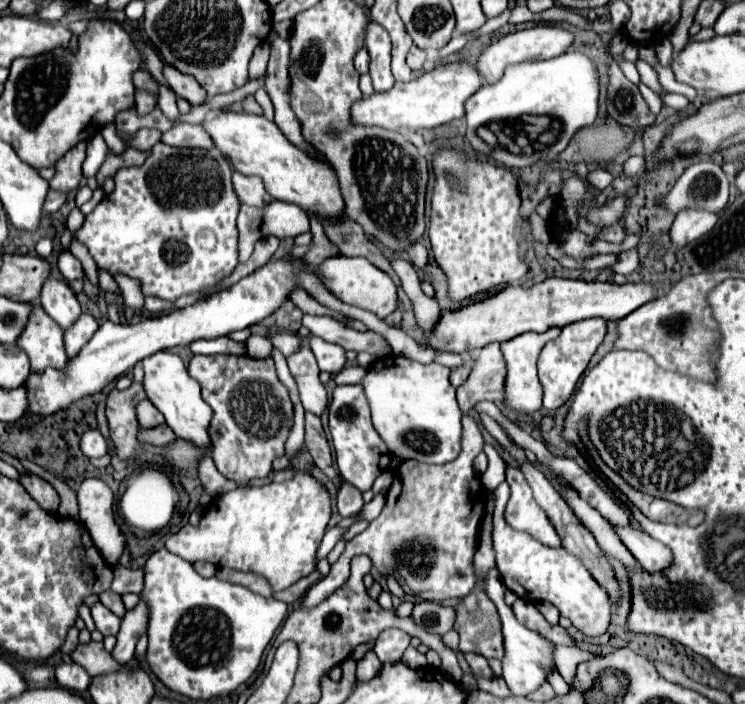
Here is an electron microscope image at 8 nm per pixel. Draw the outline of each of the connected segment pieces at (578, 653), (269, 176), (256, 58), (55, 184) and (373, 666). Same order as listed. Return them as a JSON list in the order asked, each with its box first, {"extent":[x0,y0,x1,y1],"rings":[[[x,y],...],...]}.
[{"extent":[555,646,599,682],"rings":[[[557,646],[555,650],[557,650],[557,652],[555,652],[557,668],[559,668],[561,676],[563,676],[567,682],[569,682],[571,676],[575,674],[575,668],[577,668],[579,662],[599,658],[599,654],[589,652],[589,650],[581,650],[579,646]]]},{"extent":[203,110,345,220],"rings":[[[229,110],[205,120],[203,124],[215,146],[233,162],[233,168],[245,176],[259,176],[273,198],[293,202],[319,220],[321,216],[333,216],[333,220],[337,220],[337,216],[345,216],[345,202],[335,170],[327,162],[319,162],[307,152],[301,152],[295,144],[289,144],[275,122],[265,116]]]},{"extent":[249,42,269,80],"rings":[[[263,42],[255,48],[253,58],[249,62],[249,80],[257,80],[265,74],[267,70],[267,60],[269,60],[269,46]]]},{"extent":[49,142,87,194],"rings":[[[79,142],[77,146],[73,146],[61,158],[61,164],[55,166],[57,174],[49,182],[53,190],[67,194],[67,192],[71,192],[71,190],[75,190],[79,186],[79,180],[81,180],[81,164],[83,164],[83,158],[85,158],[85,150],[87,150],[87,142]]]},{"extent":[356,650,381,680],"rings":[[[369,650],[369,652],[357,662],[356,676],[359,676],[361,680],[369,680],[379,668],[381,668],[381,662],[377,660],[377,654],[375,654],[373,650]]]}]

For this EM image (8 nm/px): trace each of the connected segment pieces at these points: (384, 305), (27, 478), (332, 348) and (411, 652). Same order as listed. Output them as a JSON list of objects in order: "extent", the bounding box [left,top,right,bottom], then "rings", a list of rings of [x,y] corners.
[{"extent":[317,256,397,318],"rings":[[[335,256],[335,258],[323,260],[317,268],[321,268],[321,272],[325,272],[325,288],[333,296],[337,296],[339,300],[343,300],[351,306],[369,310],[369,312],[377,314],[379,318],[387,318],[397,308],[397,286],[383,270],[369,264],[365,258]]]},{"extent":[19,474,59,512],"rings":[[[19,474],[19,482],[25,486],[25,490],[33,496],[33,500],[47,512],[57,512],[57,506],[59,506],[59,494],[55,492],[55,488],[35,476],[35,474]]]},{"extent":[309,336,347,374],"rings":[[[311,336],[309,338],[309,348],[313,350],[319,368],[325,370],[325,372],[337,374],[345,366],[345,362],[347,362],[345,350],[341,346],[331,344],[331,342],[325,342],[325,340],[317,338],[317,336]]]},{"extent":[401,646,425,668],"rings":[[[409,646],[401,658],[409,668],[423,668],[425,666],[425,654],[421,654],[417,648]]]}]

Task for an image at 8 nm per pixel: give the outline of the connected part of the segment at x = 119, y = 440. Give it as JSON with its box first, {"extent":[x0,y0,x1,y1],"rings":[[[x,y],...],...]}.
{"extent":[105,382,145,460],"rings":[[[133,382],[127,390],[113,388],[107,396],[105,416],[109,422],[109,434],[117,446],[117,454],[127,460],[137,446],[139,422],[135,416],[135,406],[145,400],[143,384]]]}

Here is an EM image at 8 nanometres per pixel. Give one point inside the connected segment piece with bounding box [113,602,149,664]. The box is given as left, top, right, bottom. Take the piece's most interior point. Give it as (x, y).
(133, 626)

